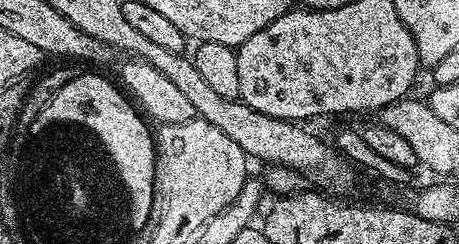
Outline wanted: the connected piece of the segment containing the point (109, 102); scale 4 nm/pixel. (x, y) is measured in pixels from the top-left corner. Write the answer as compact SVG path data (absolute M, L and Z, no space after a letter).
M75 76L68 84L61 85L55 97L47 105L42 105L38 112L42 114L43 122L83 120L83 124L91 124L91 128L95 128L99 136L106 140L111 153L114 153L115 161L123 170L123 180L126 180L131 193L135 195L135 224L147 228L156 207L155 141L152 129L147 129L148 121L140 115L136 105L116 88L103 76Z

